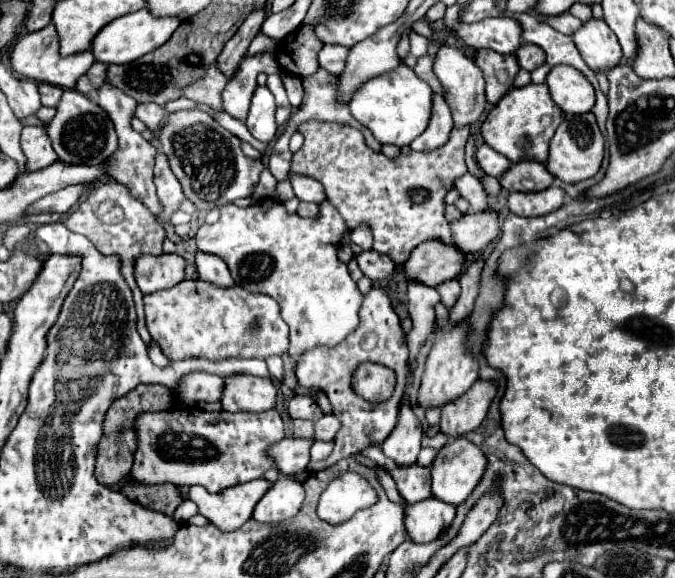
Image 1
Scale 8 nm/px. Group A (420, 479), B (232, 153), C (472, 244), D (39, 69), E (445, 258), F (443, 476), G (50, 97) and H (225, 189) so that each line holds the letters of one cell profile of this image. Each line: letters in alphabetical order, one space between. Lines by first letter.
A
B H
C
D
E
F
G

